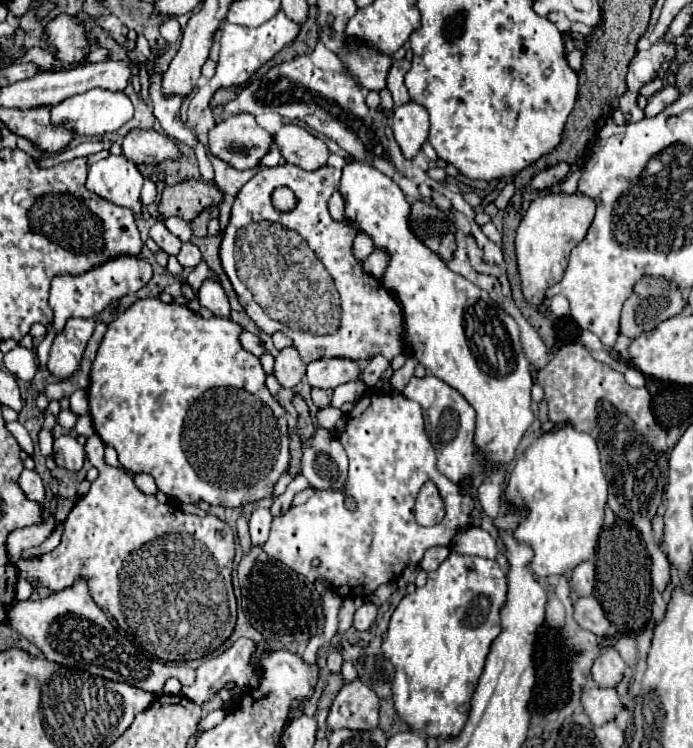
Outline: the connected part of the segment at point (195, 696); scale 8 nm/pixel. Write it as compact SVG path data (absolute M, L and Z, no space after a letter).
M238 639L222 655L204 661L196 669L196 683L192 687L182 687L182 695L198 705L212 699L226 683L236 683L242 689L258 685L258 671L250 663L256 645L252 639Z

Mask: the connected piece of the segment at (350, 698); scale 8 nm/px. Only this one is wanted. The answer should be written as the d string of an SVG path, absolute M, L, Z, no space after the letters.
M354 679L346 683L336 695L330 715L330 731L348 727L348 729L376 729L378 727L378 695L370 691L366 683Z

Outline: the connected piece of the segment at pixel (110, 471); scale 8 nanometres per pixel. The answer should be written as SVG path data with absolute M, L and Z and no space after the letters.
M98 435L88 437L84 451L86 459L100 471L100 477L72 507L60 547L38 559L20 559L14 563L18 577L28 579L34 589L46 587L60 591L84 575L90 581L90 593L96 605L108 611L154 657L164 661L190 661L210 655L230 637L236 625L236 597L230 579L234 565L232 529L214 515L188 515L170 503L158 503L156 497L140 493L128 471L104 463L104 443Z

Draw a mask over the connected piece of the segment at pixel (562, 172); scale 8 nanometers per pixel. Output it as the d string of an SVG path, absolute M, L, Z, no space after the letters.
M558 163L558 165L554 165L554 167L548 167L548 169L540 171L540 173L530 181L530 185L532 185L532 189L536 189L536 191L550 189L552 185L562 183L562 179L566 179L566 175L568 175L568 163Z

